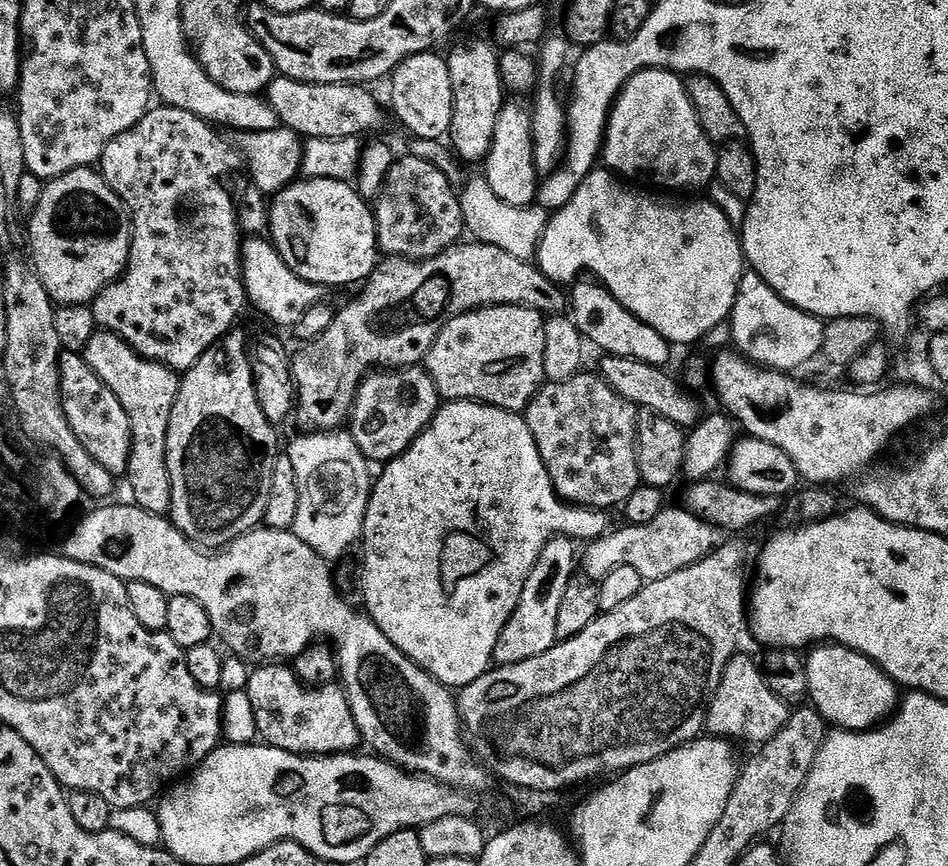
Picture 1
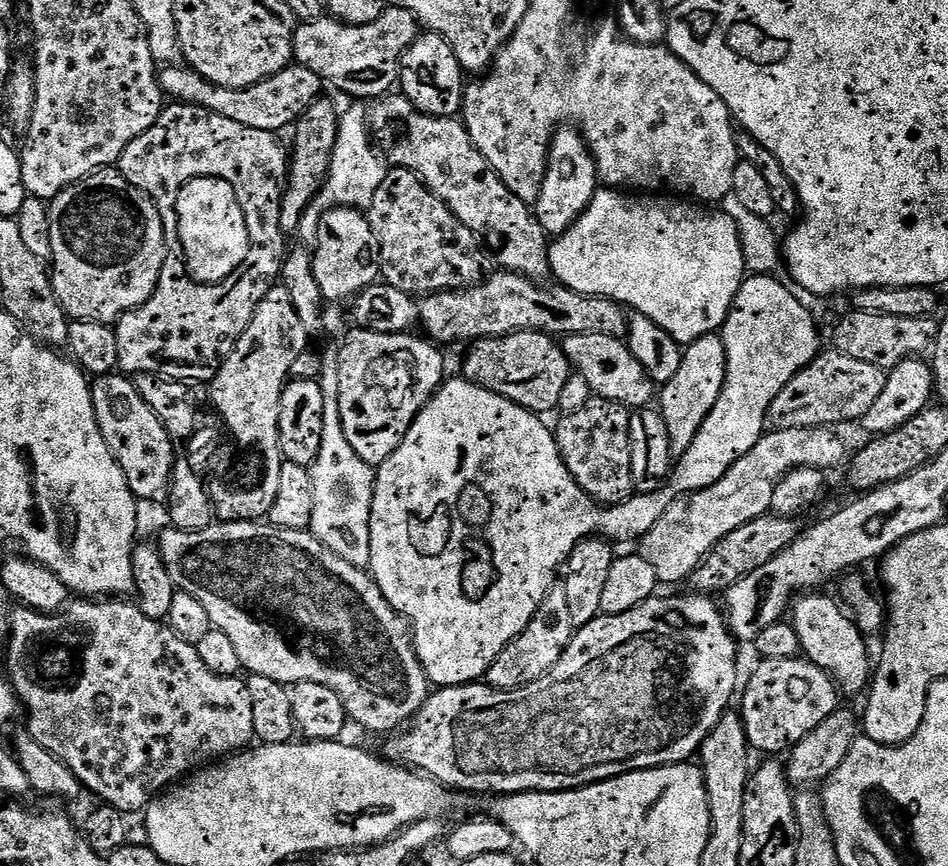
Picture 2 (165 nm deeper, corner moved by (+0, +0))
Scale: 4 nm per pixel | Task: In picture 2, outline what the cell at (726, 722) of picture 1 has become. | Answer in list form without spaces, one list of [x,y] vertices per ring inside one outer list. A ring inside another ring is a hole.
[[[807,658],[761,659],[759,663],[748,685],[745,688],[743,685],[738,715],[744,722],[749,745],[755,751],[757,748],[760,752],[768,752],[764,754],[784,754],[802,742],[810,730],[822,726],[822,722],[841,707],[842,696],[836,683]]]

